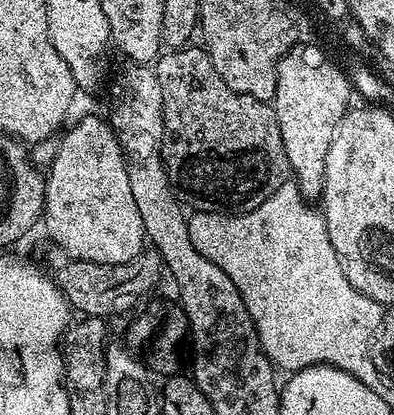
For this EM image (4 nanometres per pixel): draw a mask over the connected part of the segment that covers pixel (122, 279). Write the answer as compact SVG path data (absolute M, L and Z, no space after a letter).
M153 248L144 249L143 253L133 260L116 266L86 262L80 258L64 263L59 274L57 273L57 281L59 291L67 297L72 311L88 318L104 320L111 320L114 314L123 314L126 310L134 311L148 297L146 294L158 284L159 270L161 274L164 269L163 259Z

